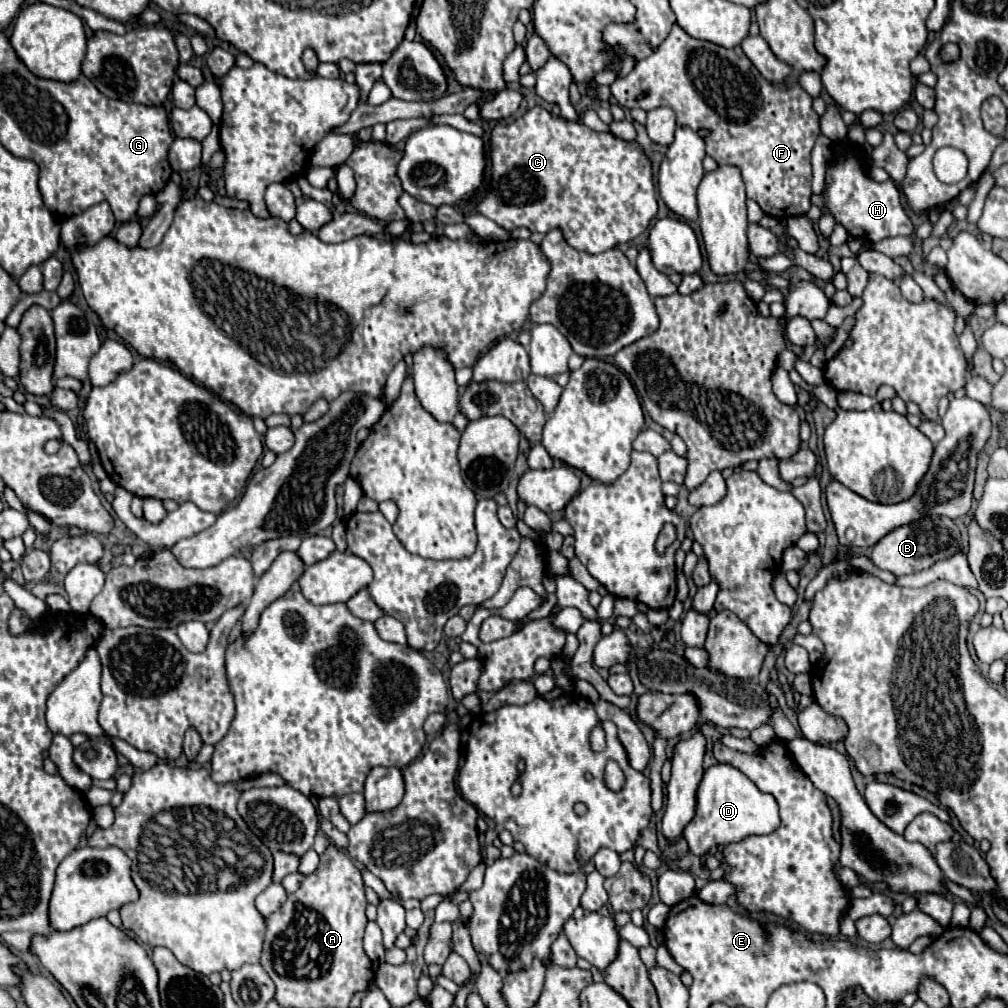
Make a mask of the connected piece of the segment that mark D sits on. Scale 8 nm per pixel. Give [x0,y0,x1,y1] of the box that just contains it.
[684,764,780,856]

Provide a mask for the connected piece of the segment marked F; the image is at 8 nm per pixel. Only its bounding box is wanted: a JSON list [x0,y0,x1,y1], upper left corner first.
[610,24,820,220]

